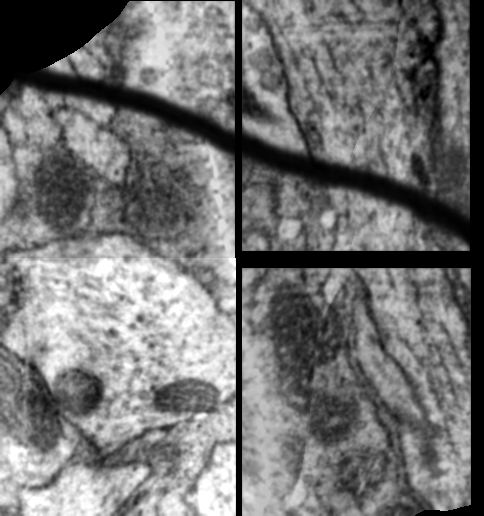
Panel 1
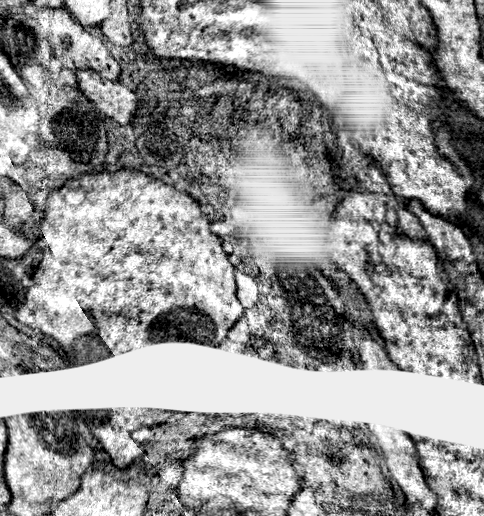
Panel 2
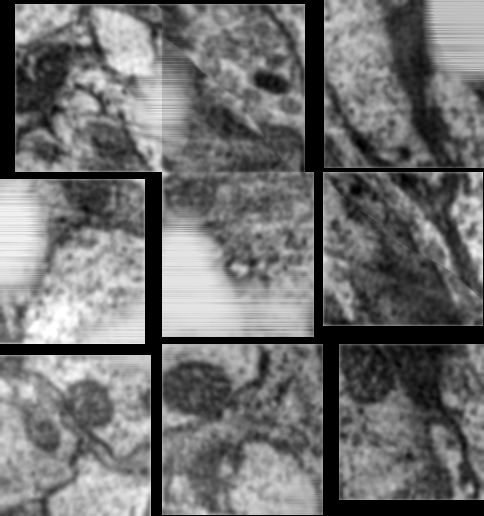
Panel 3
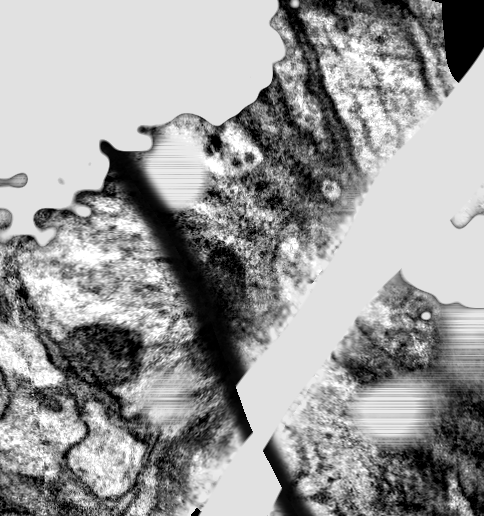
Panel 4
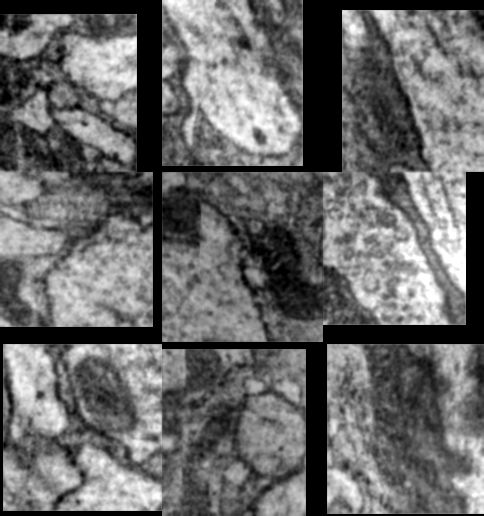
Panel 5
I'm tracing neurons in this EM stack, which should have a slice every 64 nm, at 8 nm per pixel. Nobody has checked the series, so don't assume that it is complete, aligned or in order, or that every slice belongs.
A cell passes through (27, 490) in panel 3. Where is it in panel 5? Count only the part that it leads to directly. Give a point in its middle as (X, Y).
(13, 494)

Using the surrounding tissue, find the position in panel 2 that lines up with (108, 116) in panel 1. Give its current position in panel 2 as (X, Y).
(110, 72)

